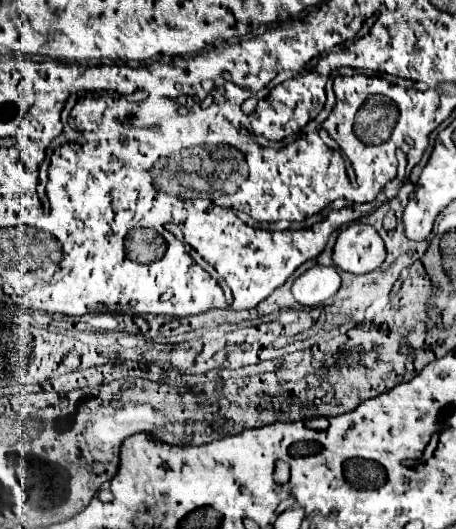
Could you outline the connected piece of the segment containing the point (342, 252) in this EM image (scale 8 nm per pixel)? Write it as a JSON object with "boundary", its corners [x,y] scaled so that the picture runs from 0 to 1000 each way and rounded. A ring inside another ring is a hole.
{"boundary":[[[789,420],[750,435],[728,473],[732,503],[768,518],[803,518],[825,510],[842,495],[842,484],[846,473],[829,439]]]}

